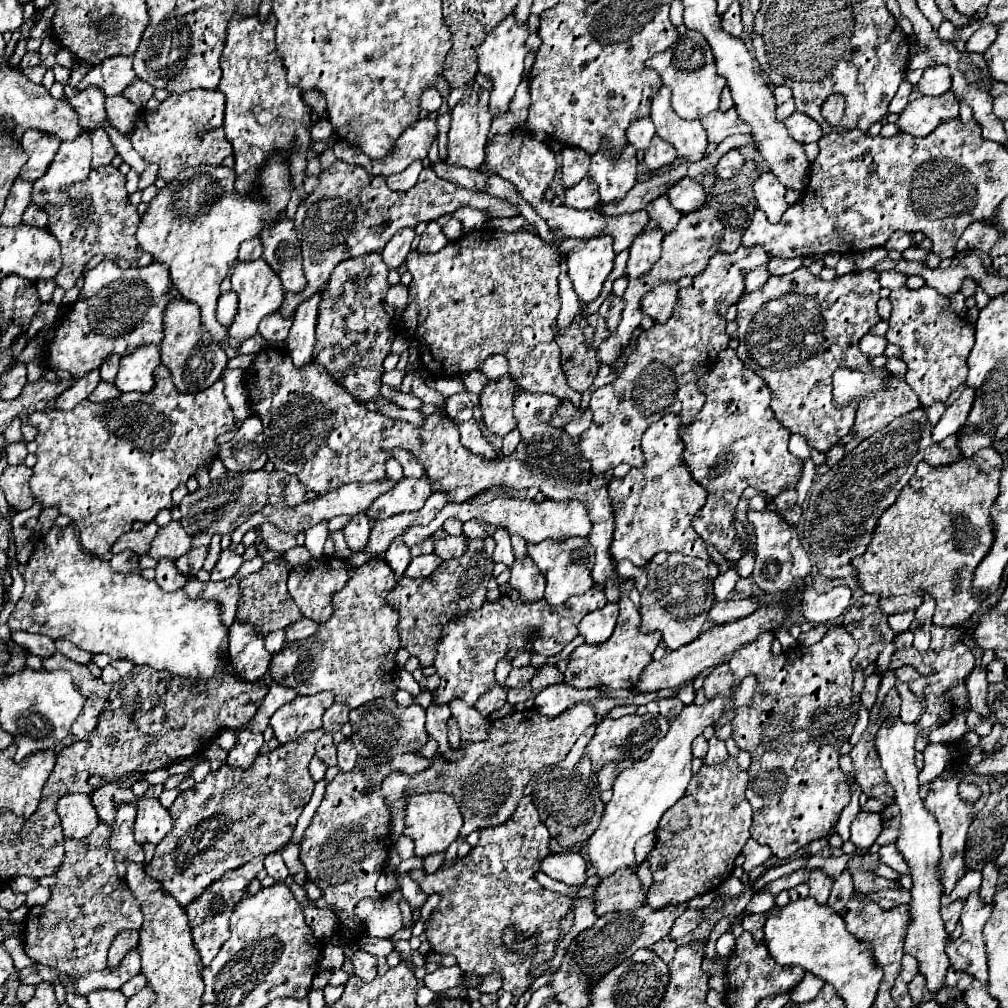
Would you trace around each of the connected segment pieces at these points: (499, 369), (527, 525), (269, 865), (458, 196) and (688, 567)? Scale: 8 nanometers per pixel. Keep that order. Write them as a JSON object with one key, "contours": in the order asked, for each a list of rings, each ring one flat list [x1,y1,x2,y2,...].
{"contours":[[[496,354,496,356,486,358,482,362,482,366,480,366,480,372,484,372,488,376,488,380,498,380,500,376,504,376,508,372,508,360,506,360,506,356]],[[498,496,496,500,492,500,484,505,456,504,456,502,450,502,450,504,446,504,438,512,438,516,428,526,410,526,398,538,406,540,408,546,414,546,420,540,428,538,430,534,434,534,448,518,460,518,462,522,472,520,472,518,481,518,484,522,490,524,490,526,496,526,496,528,502,526,510,534,522,536,528,544,538,544,538,542,542,542,546,538,556,540,556,542,558,540,572,538,572,536,586,538,590,534,590,528,592,528,592,522,588,518,588,512,584,510,584,506,580,502,556,502,556,500,534,502,534,500,520,500,520,498,504,498,504,496]],[[280,852,268,854,266,860,264,860,264,868,266,868,266,872,268,872,274,880,278,880,278,882,282,882,282,880,288,876,288,868,286,868]],[[336,160,328,170,322,172,320,184,314,188,314,192,298,206,294,224,296,234,302,242,304,276,308,280,308,286,302,294,286,294,280,312,290,316,306,296,314,294,330,280,330,274,338,262,368,252,380,252,396,234,396,230,406,226,414,228,418,222,438,220,440,216,452,214,462,206,486,210,492,218,516,216,516,210,508,202,486,192,478,194,466,188,458,188,438,178,432,168,424,168,416,186,412,186,408,192,392,192,388,190,382,176,370,178,370,174,366,174,366,168]],[[670,554,670,558,656,568,654,578,648,582,646,590,642,592,640,630,662,632,666,648,672,652,700,636,702,624,706,622,706,612,710,608,710,600,714,600,714,594,706,562,694,556]]]}

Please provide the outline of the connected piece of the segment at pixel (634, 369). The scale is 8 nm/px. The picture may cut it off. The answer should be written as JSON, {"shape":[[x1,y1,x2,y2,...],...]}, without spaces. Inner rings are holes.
{"shape":[[742,246,732,252,718,252,710,258,704,272,694,276,688,288,680,288,674,314,666,324,656,324,644,330,636,348,628,354,626,366,620,370,614,382,594,390,590,410,594,414,592,426,580,434,578,448,590,462,592,474,604,474,614,466,626,462,631,467,644,465,640,438,646,428,662,418,662,414,674,412,684,418,684,424,700,412,704,396,698,390,698,380,706,370,714,368,720,350,728,348,730,336,726,334,726,310,738,302,744,294,744,276,768,264,770,256,762,246]]}

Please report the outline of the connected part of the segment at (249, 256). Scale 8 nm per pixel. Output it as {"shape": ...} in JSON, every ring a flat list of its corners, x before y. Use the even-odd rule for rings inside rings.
{"shape":[[252,238,252,240,242,242,238,260,242,260,242,262,246,262,246,260,258,260,260,256,262,256,262,242,260,242,260,238]]}

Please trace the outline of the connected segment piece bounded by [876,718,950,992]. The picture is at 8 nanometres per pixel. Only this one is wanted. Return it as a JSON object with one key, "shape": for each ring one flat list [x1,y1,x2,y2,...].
{"shape":[[900,718,882,722,878,734,876,734,876,752,882,760,882,768,886,772,886,778,890,786,896,792,896,804,900,806,900,824,902,834,896,840,898,850,902,852,904,860,908,862,912,870,912,904,910,904,910,928,904,938,904,952,914,956,920,964,920,972,928,982,928,990,936,992,944,984,944,974,950,966,946,956,946,930,944,922,940,918,940,872,938,872,938,860,940,860,940,828,938,822,932,818,930,812,924,810,924,804,918,796,918,768,914,764,914,742,916,742,916,724,904,724]]}

